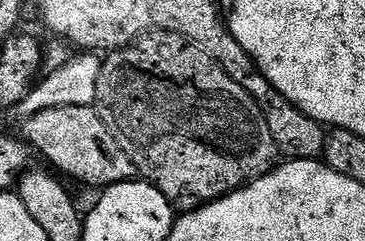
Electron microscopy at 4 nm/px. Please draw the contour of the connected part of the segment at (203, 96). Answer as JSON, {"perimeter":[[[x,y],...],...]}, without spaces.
{"perimeter":[[[151,31],[102,59],[94,107],[112,137],[134,162],[135,172],[178,209],[214,203],[273,171],[279,162],[272,129],[247,91],[194,43],[171,31]]]}

